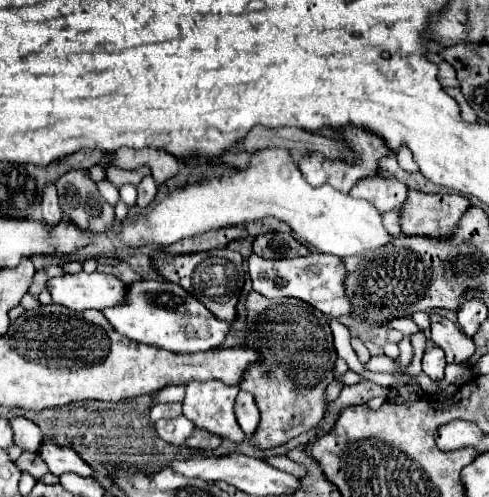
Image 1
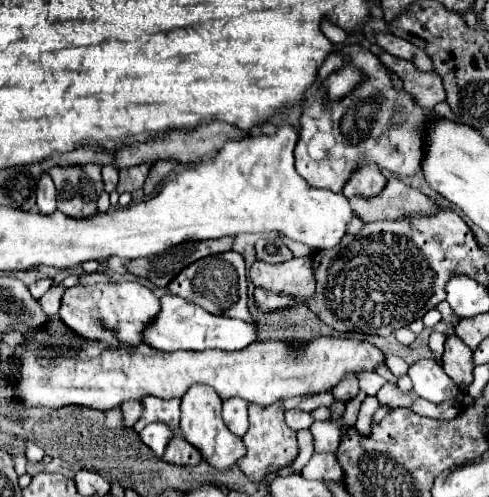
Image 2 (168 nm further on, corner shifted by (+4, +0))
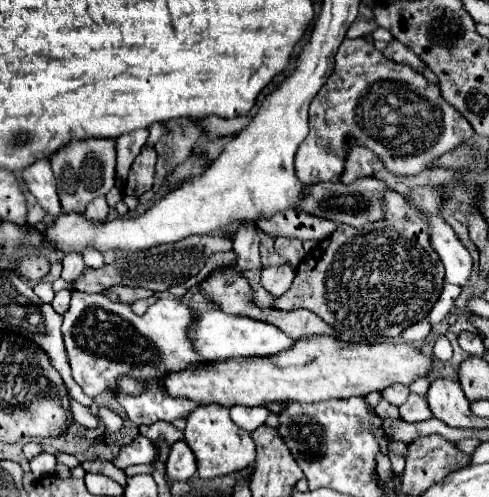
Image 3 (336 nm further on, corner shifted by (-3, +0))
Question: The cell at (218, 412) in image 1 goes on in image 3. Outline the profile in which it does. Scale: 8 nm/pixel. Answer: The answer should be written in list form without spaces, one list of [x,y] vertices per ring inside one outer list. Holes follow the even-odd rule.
[[[208,404],[208,406],[198,406],[186,424],[186,436],[184,440],[188,442],[190,450],[196,456],[196,468],[200,478],[216,478],[224,474],[238,472],[246,466],[252,466],[256,460],[256,444],[252,440],[250,432],[242,432],[230,418],[228,408],[218,406],[218,404]]]

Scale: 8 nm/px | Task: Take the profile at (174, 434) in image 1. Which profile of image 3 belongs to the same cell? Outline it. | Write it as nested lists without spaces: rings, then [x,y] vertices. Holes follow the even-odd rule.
[[[138,434],[130,444],[122,446],[122,450],[114,456],[112,464],[120,470],[126,470],[128,466],[134,464],[150,464],[156,460],[156,456],[158,456],[158,448],[154,446],[154,442]]]

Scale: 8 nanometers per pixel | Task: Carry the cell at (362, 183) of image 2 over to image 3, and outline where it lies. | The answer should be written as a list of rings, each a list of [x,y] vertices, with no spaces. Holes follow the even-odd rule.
[[[352,146],[348,150],[346,156],[346,164],[344,164],[344,172],[342,172],[342,182],[344,184],[352,184],[354,180],[362,178],[362,176],[372,176],[376,170],[382,170],[384,164],[374,156],[372,150],[368,148],[360,148],[360,146]]]

